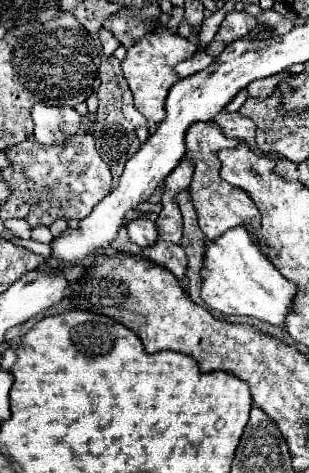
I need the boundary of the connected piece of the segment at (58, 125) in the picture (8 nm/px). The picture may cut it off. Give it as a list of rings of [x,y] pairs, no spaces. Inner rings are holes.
[[[36,103],[32,107],[32,121],[36,141],[54,145],[74,137],[82,117],[72,107],[50,107],[46,103]]]

